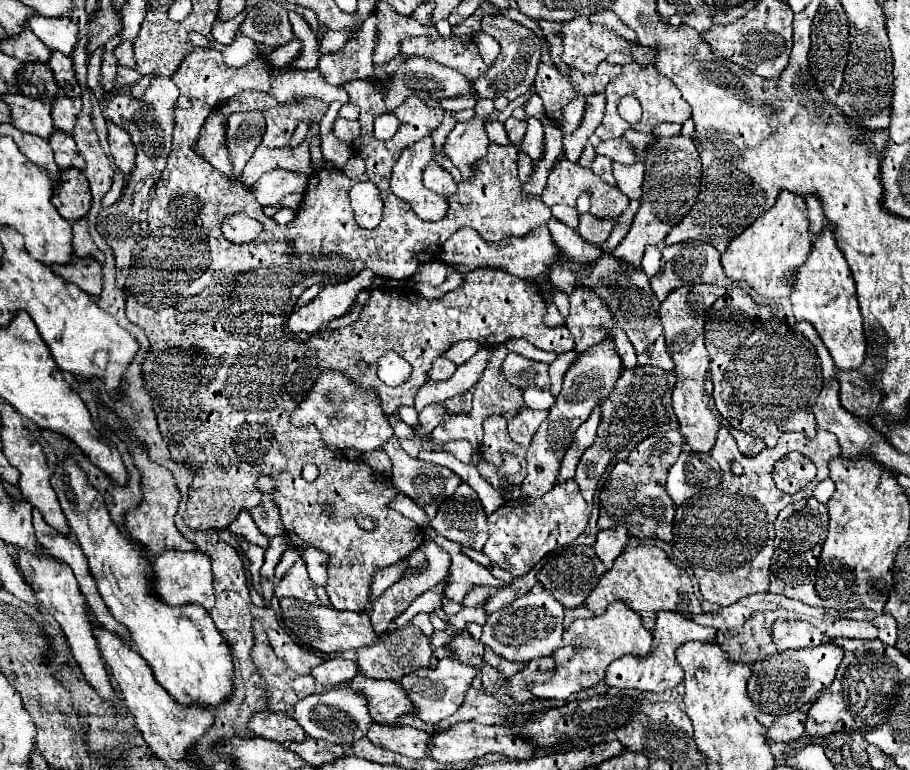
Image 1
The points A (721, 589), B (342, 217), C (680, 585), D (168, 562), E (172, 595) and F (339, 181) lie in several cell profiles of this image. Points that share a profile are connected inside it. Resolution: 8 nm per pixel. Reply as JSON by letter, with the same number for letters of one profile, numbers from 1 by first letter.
{"A":1,"B":2,"C":3,"D":4,"E":4,"F":2}

